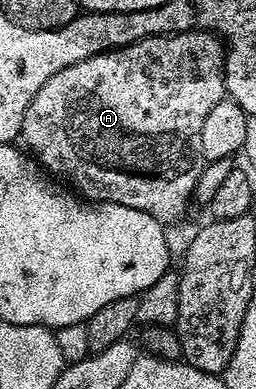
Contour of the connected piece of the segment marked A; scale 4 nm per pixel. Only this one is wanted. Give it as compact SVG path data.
M190 29L184 33L165 33L157 37L143 37L131 45L120 49L110 49L108 53L94 53L91 57L81 59L81 63L73 63L73 67L65 67L65 71L57 71L57 75L53 75L53 79L49 79L45 87L37 91L37 95L33 95L33 103L29 103L25 111L22 140L27 140L26 148L30 156L48 174L56 178L64 177L64 179L59 179L66 182L72 190L82 194L84 198L93 201L112 201L118 205L133 207L137 211L145 211L153 215L153 219L164 223L175 221L186 211L187 201L189 205L192 200L197 187L197 179L205 164L201 151L201 127L205 123L205 115L209 115L209 111L213 111L213 107L217 107L217 103L225 99L227 84L223 78L224 56L224 42L216 34L205 29Z

